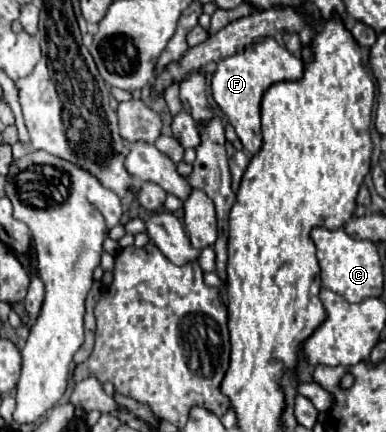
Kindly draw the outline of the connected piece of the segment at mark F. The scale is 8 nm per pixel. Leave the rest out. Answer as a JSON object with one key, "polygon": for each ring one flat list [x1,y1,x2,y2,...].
{"polygon":[[267,36,259,44,247,48,245,52,233,54,217,64,211,80,213,98,235,128,243,148,249,154,259,154,261,150,261,100,263,94,277,82,297,82,303,78,303,62,295,58,285,46,279,46,273,36]]}

